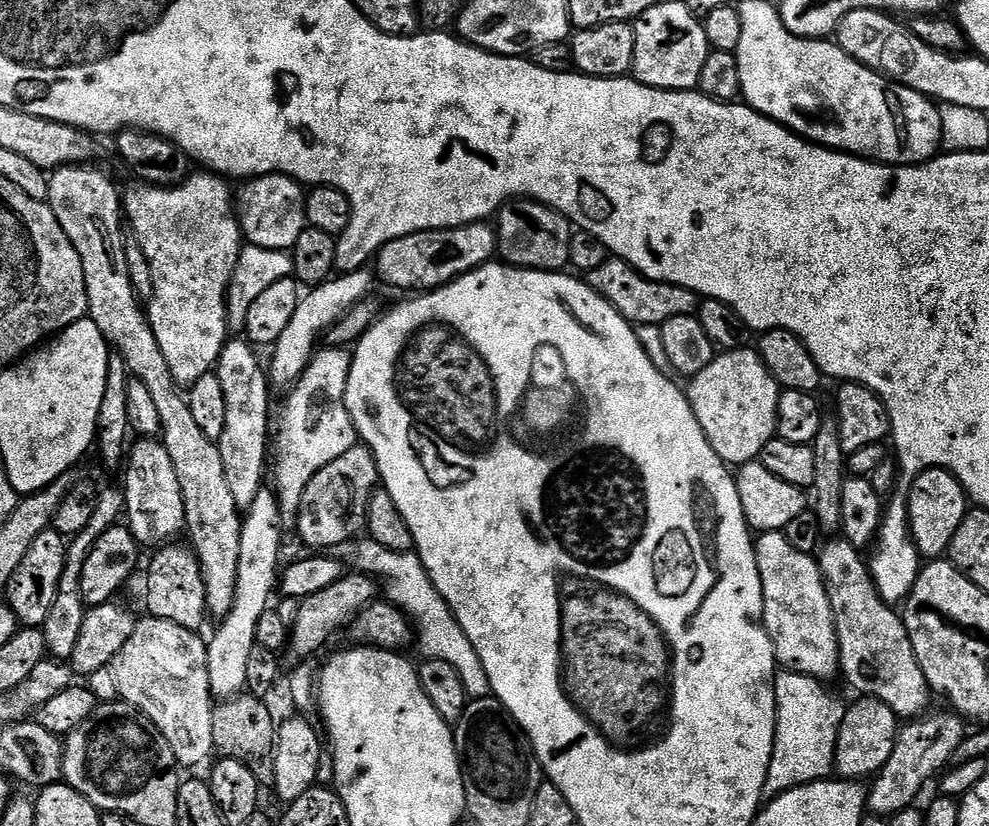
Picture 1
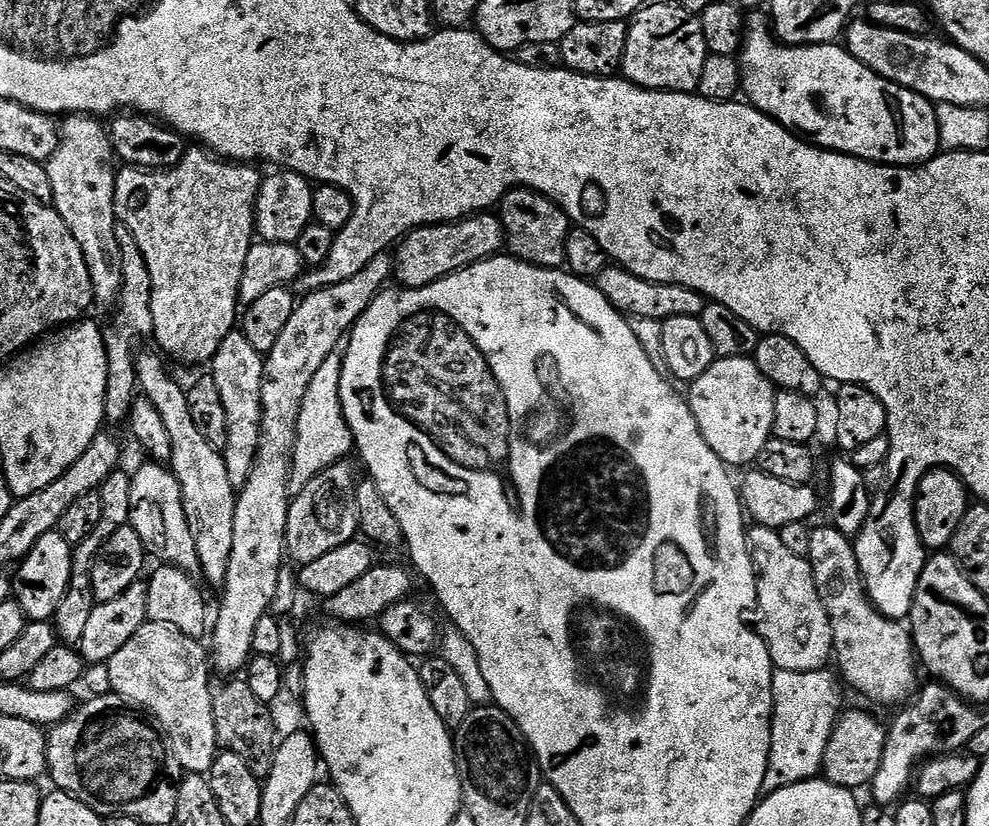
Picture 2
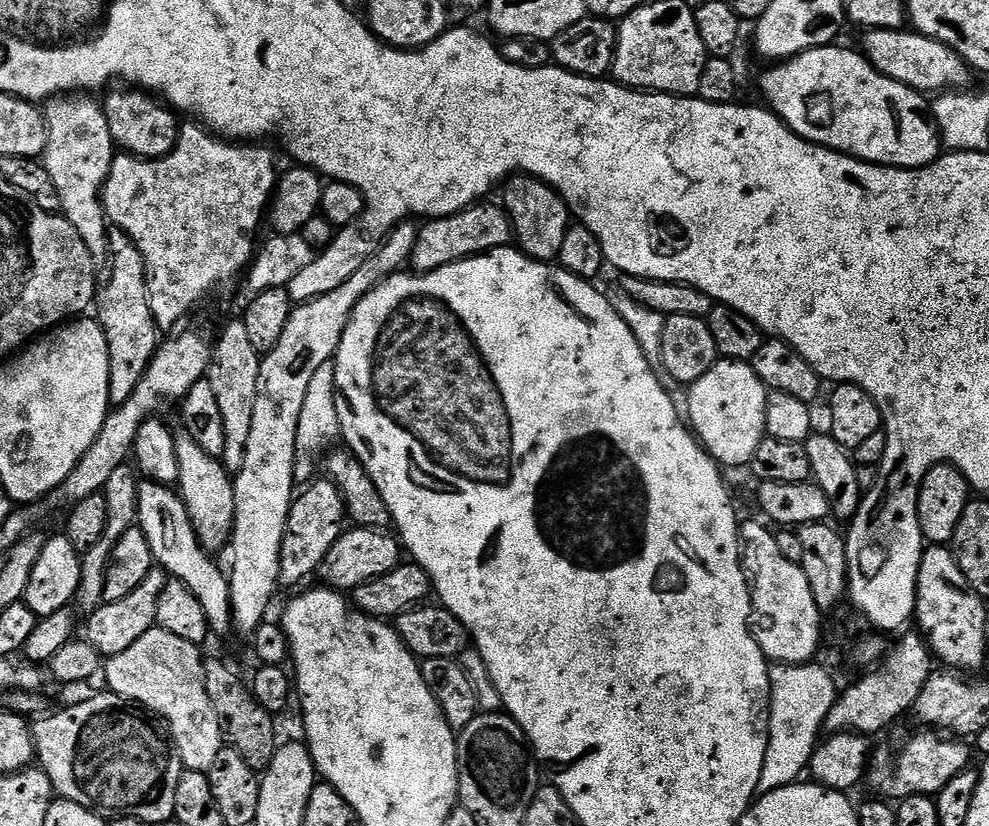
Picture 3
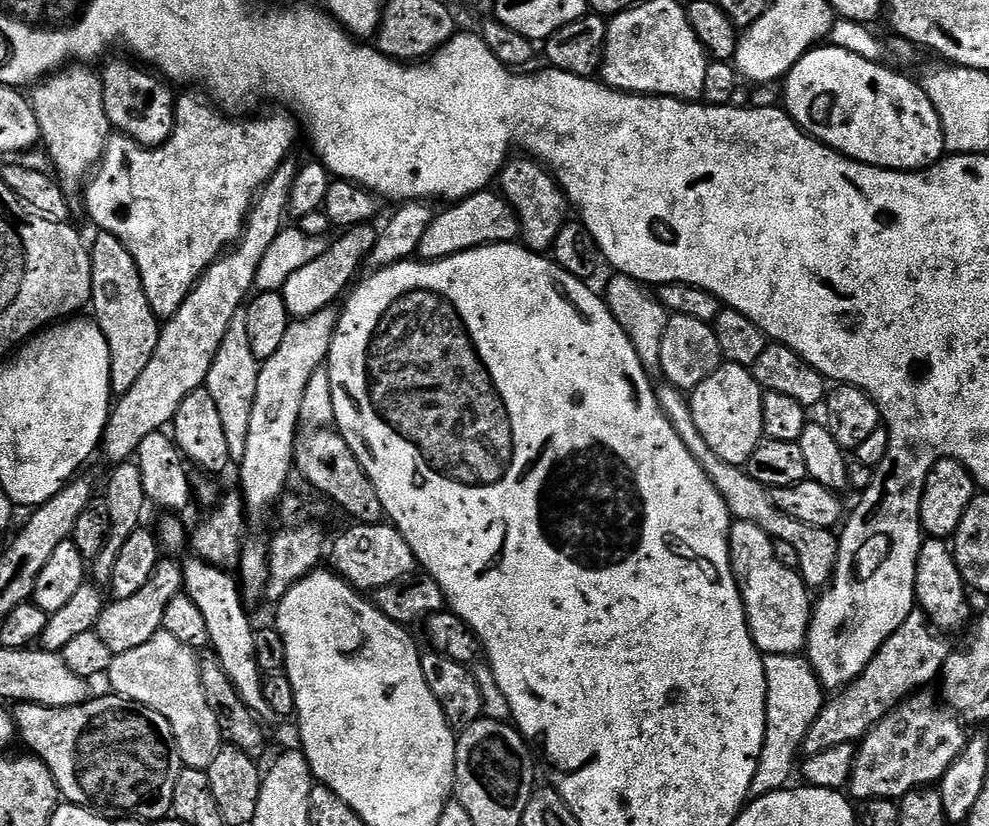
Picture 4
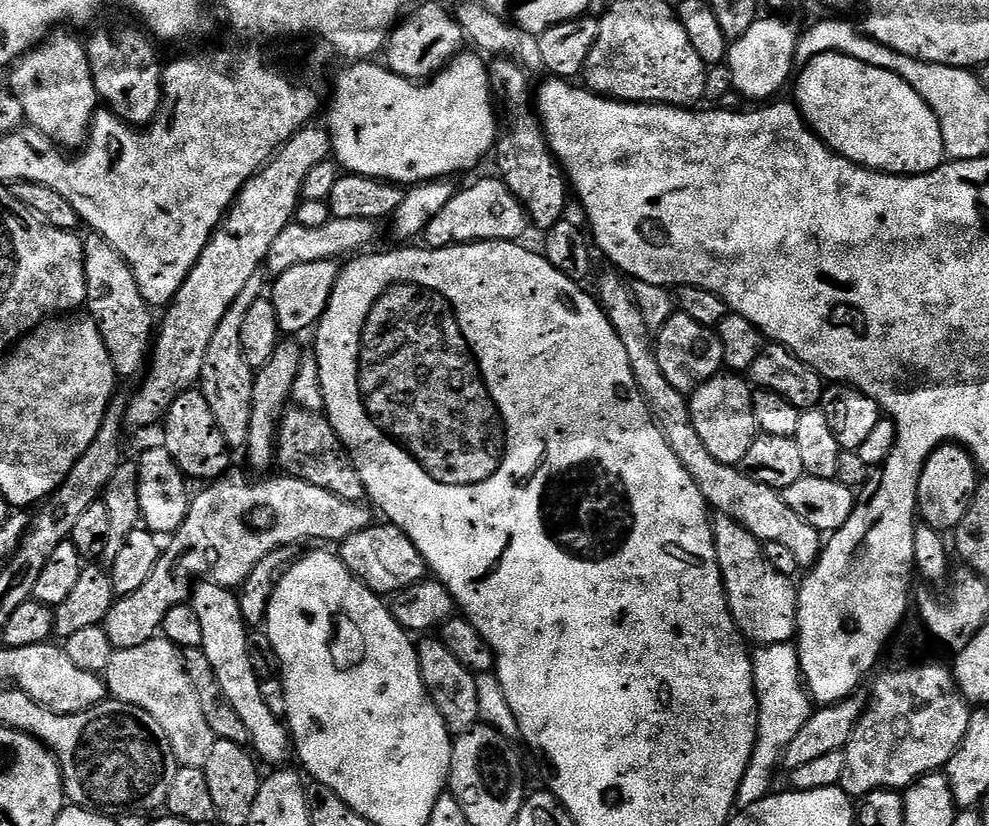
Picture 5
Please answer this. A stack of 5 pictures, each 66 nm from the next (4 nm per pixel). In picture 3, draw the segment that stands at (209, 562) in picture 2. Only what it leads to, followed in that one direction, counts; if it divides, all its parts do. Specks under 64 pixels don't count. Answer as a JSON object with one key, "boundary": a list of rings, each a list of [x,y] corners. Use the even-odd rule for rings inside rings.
{"boundary":[[[187,434],[176,436],[178,454],[178,495],[186,506],[186,514],[196,531],[201,548],[209,554],[217,554],[229,547],[234,522],[234,480],[217,457],[206,454],[194,438]]]}

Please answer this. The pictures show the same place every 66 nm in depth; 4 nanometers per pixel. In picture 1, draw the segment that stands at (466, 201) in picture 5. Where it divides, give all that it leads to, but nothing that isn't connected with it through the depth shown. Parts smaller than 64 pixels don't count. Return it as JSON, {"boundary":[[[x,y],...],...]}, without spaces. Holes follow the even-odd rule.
{"boundary":[[[491,223],[467,224],[410,234],[382,246],[374,257],[374,271],[381,285],[401,288],[404,294],[423,294],[442,288],[483,264],[493,263],[497,252],[496,230]]]}

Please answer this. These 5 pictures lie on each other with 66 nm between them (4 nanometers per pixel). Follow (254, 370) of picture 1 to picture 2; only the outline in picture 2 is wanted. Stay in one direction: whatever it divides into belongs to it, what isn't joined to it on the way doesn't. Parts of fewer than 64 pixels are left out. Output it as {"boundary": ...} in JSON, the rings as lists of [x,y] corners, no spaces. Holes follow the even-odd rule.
{"boundary":[[[234,330],[218,346],[218,354],[210,362],[210,375],[214,378],[214,386],[218,386],[218,394],[222,397],[222,406],[226,409],[226,446],[222,449],[226,471],[230,473],[232,487],[239,490],[243,488],[250,470],[254,466],[254,458],[258,448],[258,438],[262,430],[262,374],[264,373],[264,356],[250,342],[246,342],[243,331]]]}

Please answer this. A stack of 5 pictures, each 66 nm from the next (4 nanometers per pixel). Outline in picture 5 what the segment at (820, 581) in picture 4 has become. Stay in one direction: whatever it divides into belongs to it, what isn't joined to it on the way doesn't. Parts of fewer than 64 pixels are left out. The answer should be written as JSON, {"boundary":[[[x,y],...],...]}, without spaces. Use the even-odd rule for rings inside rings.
{"boundary":[[[608,271],[612,272],[606,273],[594,287],[595,295],[604,313],[610,318],[618,338],[622,338],[622,346],[626,346],[626,354],[630,358],[630,366],[634,370],[640,393],[648,403],[652,417],[664,431],[664,437],[670,442],[674,454],[678,454],[682,466],[686,466],[686,470],[708,499],[709,505],[719,515],[737,520],[761,542],[779,542],[781,546],[786,546],[794,553],[794,558],[798,558],[801,570],[811,570],[820,557],[822,533],[814,530],[814,526],[807,522],[802,522],[802,518],[798,518],[798,514],[794,514],[794,510],[786,506],[783,495],[777,489],[762,486],[762,482],[754,482],[754,478],[746,478],[739,467],[718,462],[706,450],[706,446],[702,446],[702,438],[698,438],[698,430],[694,430],[692,425],[692,415],[688,409],[689,397],[674,390],[674,386],[670,386],[670,381],[666,379],[666,374],[662,374],[662,366],[658,366],[654,347],[654,333],[646,326],[642,310],[638,310],[638,302],[629,281],[619,271]]]}

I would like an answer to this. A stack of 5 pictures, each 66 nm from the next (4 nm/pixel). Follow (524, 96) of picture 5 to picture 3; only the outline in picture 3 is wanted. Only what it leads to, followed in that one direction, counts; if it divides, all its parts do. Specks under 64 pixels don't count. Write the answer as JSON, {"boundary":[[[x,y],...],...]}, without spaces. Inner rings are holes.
{"boundary":[[[513,174],[502,185],[502,207],[512,220],[512,231],[519,251],[533,260],[552,262],[559,257],[570,223],[568,204],[549,184],[536,176]]]}

